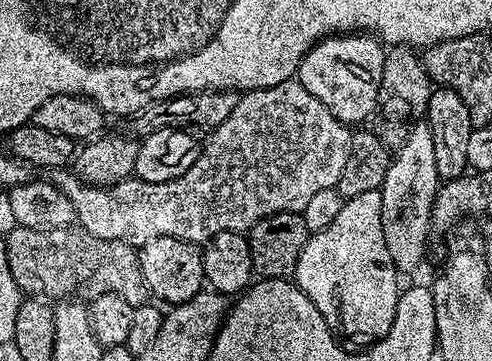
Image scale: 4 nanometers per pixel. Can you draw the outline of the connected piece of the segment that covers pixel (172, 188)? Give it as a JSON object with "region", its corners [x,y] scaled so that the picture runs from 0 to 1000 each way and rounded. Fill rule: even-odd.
{"region":[[[589,219],[559,241],[492,255],[482,271],[478,307],[470,307],[470,319],[461,319],[461,330],[453,341],[445,341],[445,352],[423,371],[425,393],[419,388],[411,399],[404,440],[396,440],[392,460],[372,485],[364,485],[364,496],[348,496],[339,507],[299,507],[264,496],[232,512],[179,512],[154,479],[130,465],[106,471],[104,499],[114,524],[128,529],[128,540],[136,540],[136,551],[144,551],[144,573],[157,598],[154,620],[201,662],[234,662],[272,684],[285,684],[291,673],[307,673],[307,662],[323,662],[325,657],[354,657],[374,668],[415,673],[453,640],[478,640],[480,645],[502,640],[512,623],[526,618],[526,607],[549,601],[561,590],[612,590],[642,535],[659,524],[683,524],[689,485],[697,485],[697,463],[705,454],[711,377],[711,349],[681,330],[681,319],[673,319],[673,307],[665,307],[665,296],[657,296],[657,285],[648,285],[648,274],[640,274],[640,263],[632,263],[632,252],[624,252],[624,241],[616,241],[610,224]]]}

